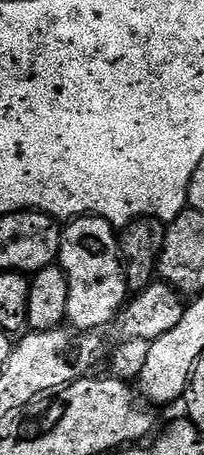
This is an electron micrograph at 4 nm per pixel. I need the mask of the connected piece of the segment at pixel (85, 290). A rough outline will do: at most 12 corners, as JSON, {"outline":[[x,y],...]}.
{"outline":[[99,216],[63,228],[66,323],[103,330],[129,289],[116,229]]}

